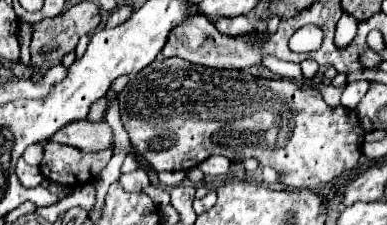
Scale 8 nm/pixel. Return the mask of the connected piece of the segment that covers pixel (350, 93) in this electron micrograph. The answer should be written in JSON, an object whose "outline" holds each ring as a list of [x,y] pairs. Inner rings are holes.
{"outline":[[[356,81],[356,83],[348,83],[344,93],[342,93],[342,105],[346,109],[356,109],[356,105],[360,103],[360,99],[368,93],[370,89],[370,83],[368,81]]]}

